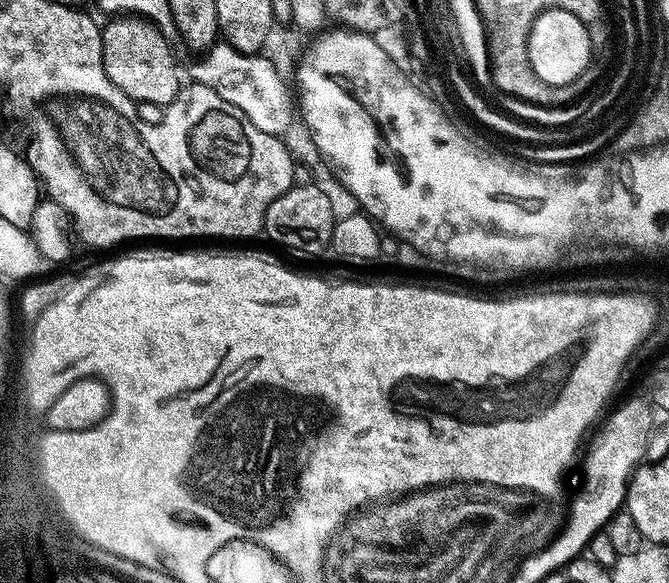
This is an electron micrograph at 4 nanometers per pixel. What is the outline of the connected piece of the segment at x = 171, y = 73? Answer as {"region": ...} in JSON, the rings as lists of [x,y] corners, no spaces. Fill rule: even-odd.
{"region":[[[120,14],[107,25],[103,25],[102,54],[104,55],[104,72],[134,101],[144,104],[172,103],[182,87],[180,72],[176,69],[176,56],[168,45],[163,31],[147,18],[135,14]]]}

